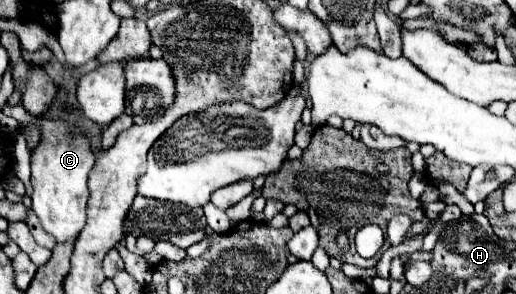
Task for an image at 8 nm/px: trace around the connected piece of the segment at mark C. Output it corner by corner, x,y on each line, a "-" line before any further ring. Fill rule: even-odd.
61,119
43,121
43,139
31,153
31,209
41,221
41,227
55,239
55,243
75,243
85,227
87,205
87,179
95,163
95,155
89,149
87,139
75,135

